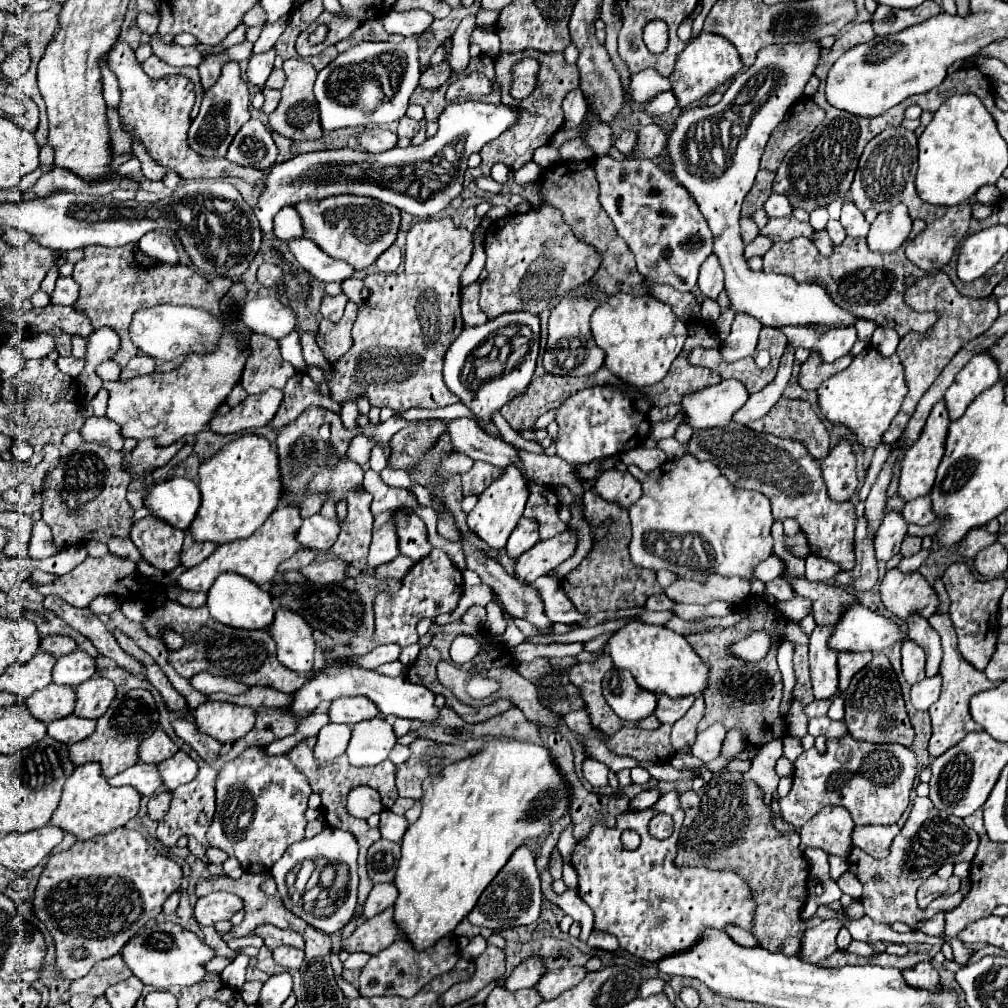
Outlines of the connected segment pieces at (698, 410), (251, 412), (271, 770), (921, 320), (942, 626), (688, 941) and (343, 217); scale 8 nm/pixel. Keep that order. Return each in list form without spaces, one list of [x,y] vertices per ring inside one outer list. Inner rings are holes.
[[[723,380],[717,386],[691,392],[681,398],[681,412],[691,428],[717,428],[729,424],[731,416],[747,402],[749,394],[737,380]]]
[[[269,388],[269,392],[263,392],[261,396],[249,396],[245,402],[231,408],[229,414],[215,416],[209,426],[215,434],[223,434],[223,436],[267,426],[273,420],[277,408],[281,406],[281,400],[283,400],[283,392]]]
[[[249,746],[241,756],[223,764],[217,774],[217,810],[207,830],[207,842],[237,858],[245,872],[269,872],[293,842],[303,840],[309,794],[305,774],[289,758],[269,756],[263,746]]]
[[[847,236],[841,246],[835,246],[835,252],[831,258],[825,258],[819,254],[815,244],[805,238],[797,238],[791,242],[777,242],[769,248],[769,252],[763,256],[763,270],[765,272],[781,272],[789,274],[797,282],[817,282],[825,286],[833,302],[855,316],[873,320],[877,326],[887,326],[897,330],[899,336],[905,336],[909,332],[925,332],[929,326],[935,324],[939,318],[935,312],[919,314],[911,310],[903,302],[905,290],[919,278],[923,272],[907,260],[905,256],[905,244],[897,248],[895,252],[873,252],[867,246],[865,238],[853,238]]]
[[[933,614],[929,618],[929,624],[933,630],[937,630],[937,634],[941,636],[941,644],[943,644],[943,662],[941,662],[941,678],[943,678],[943,692],[939,696],[939,700],[929,708],[931,714],[931,722],[933,722],[933,736],[929,740],[929,754],[933,758],[941,756],[943,752],[947,752],[947,748],[959,744],[969,732],[983,732],[983,728],[979,724],[973,722],[971,714],[969,714],[969,700],[973,698],[973,694],[979,694],[983,690],[995,688],[999,686],[999,682],[989,682],[985,678],[983,672],[977,672],[963,656],[961,652],[957,652],[957,634],[953,632],[953,626],[949,624],[949,614]]]
[[[671,790],[661,796],[657,808],[625,810],[619,814],[615,828],[597,822],[591,832],[577,842],[571,854],[571,864],[579,876],[579,896],[595,916],[593,930],[617,936],[623,950],[645,962],[659,962],[667,956],[691,950],[707,928],[725,932],[725,928],[733,924],[749,932],[753,930],[757,904],[749,884],[741,876],[709,868],[675,866],[683,816],[679,792]],[[657,812],[675,818],[675,832],[667,840],[657,840],[647,830],[649,820]],[[625,830],[635,830],[641,836],[641,844],[633,852],[625,850],[621,844],[621,834]]]
[[[339,194],[323,200],[299,202],[295,208],[303,218],[305,236],[315,242],[325,254],[349,262],[355,270],[367,270],[373,266],[379,254],[395,242],[401,220],[401,214],[395,206],[367,196]]]

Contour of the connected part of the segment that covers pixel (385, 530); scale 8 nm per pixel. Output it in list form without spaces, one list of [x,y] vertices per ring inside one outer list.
[[[391,510],[375,518],[373,540],[371,540],[365,564],[367,568],[375,570],[381,564],[393,562],[393,558],[397,556],[399,556],[399,548],[397,548],[397,534],[393,532],[393,510]]]

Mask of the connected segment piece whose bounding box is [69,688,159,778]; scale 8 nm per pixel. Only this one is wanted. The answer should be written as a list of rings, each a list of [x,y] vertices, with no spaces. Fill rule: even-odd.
[[[129,690],[127,694],[119,696],[111,702],[109,710],[97,720],[95,732],[77,744],[69,746],[69,760],[73,766],[81,766],[87,762],[99,762],[101,774],[105,778],[111,778],[125,768],[131,768],[137,764],[137,748],[139,744],[149,738],[159,728],[159,714],[155,708],[155,700],[149,690]]]

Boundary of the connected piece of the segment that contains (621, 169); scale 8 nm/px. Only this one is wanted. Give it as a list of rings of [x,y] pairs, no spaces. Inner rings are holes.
[[[601,156],[595,160],[595,178],[599,182],[599,202],[607,216],[613,220],[617,234],[635,254],[639,274],[651,278],[657,284],[669,284],[681,292],[691,292],[697,284],[701,264],[713,252],[713,234],[709,232],[709,226],[705,224],[705,218],[701,216],[689,192],[685,192],[685,188],[681,188],[681,184],[677,184],[653,160],[617,162],[611,156]]]

